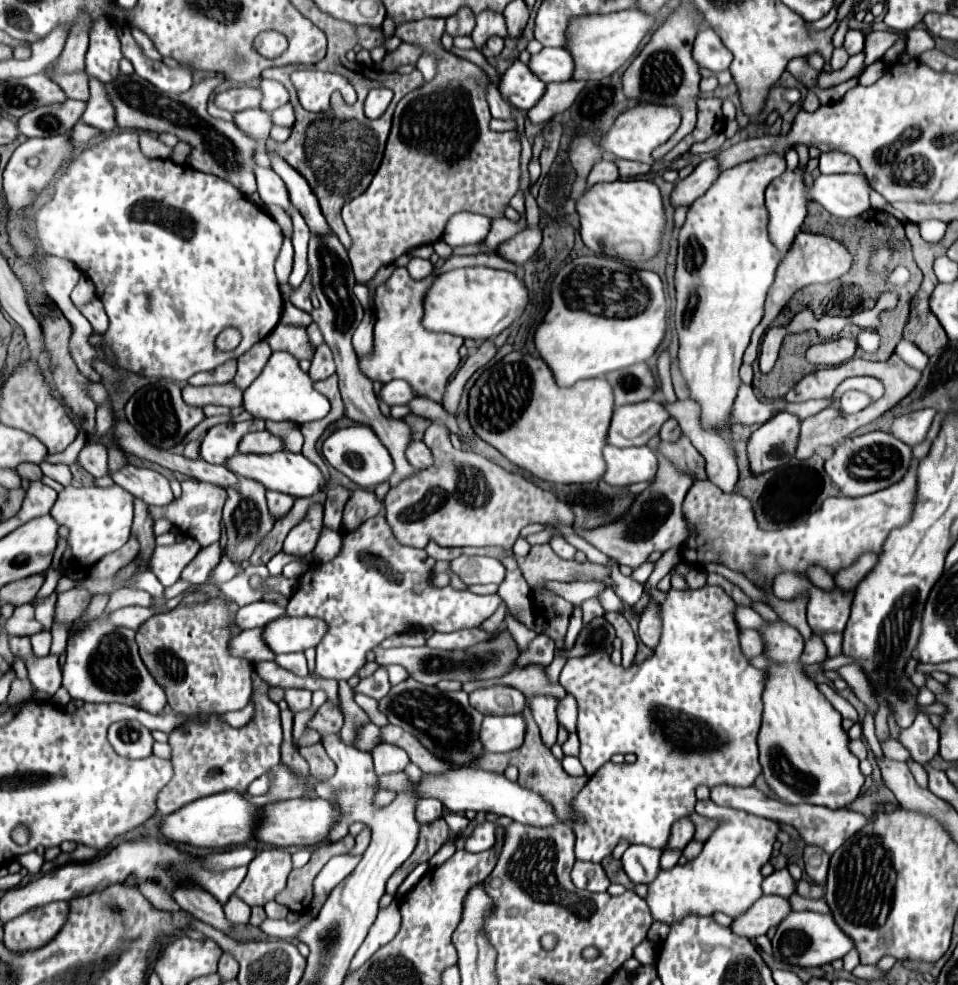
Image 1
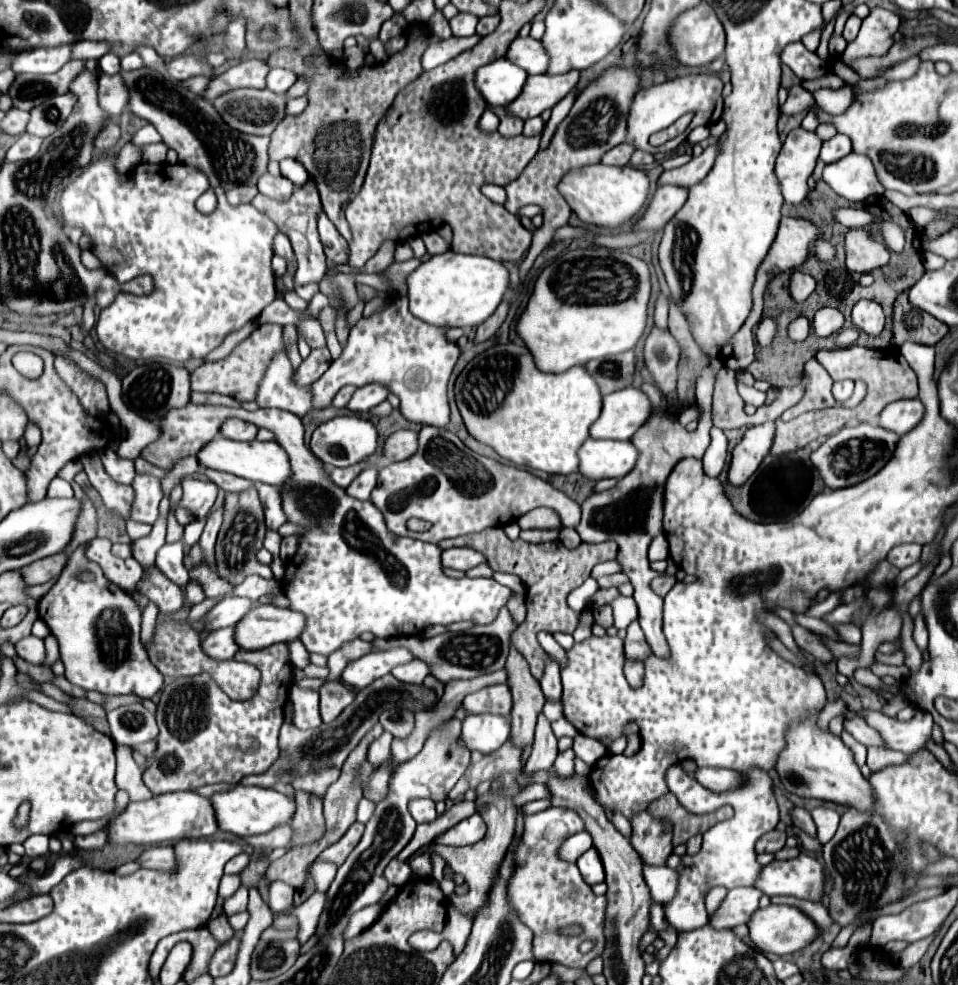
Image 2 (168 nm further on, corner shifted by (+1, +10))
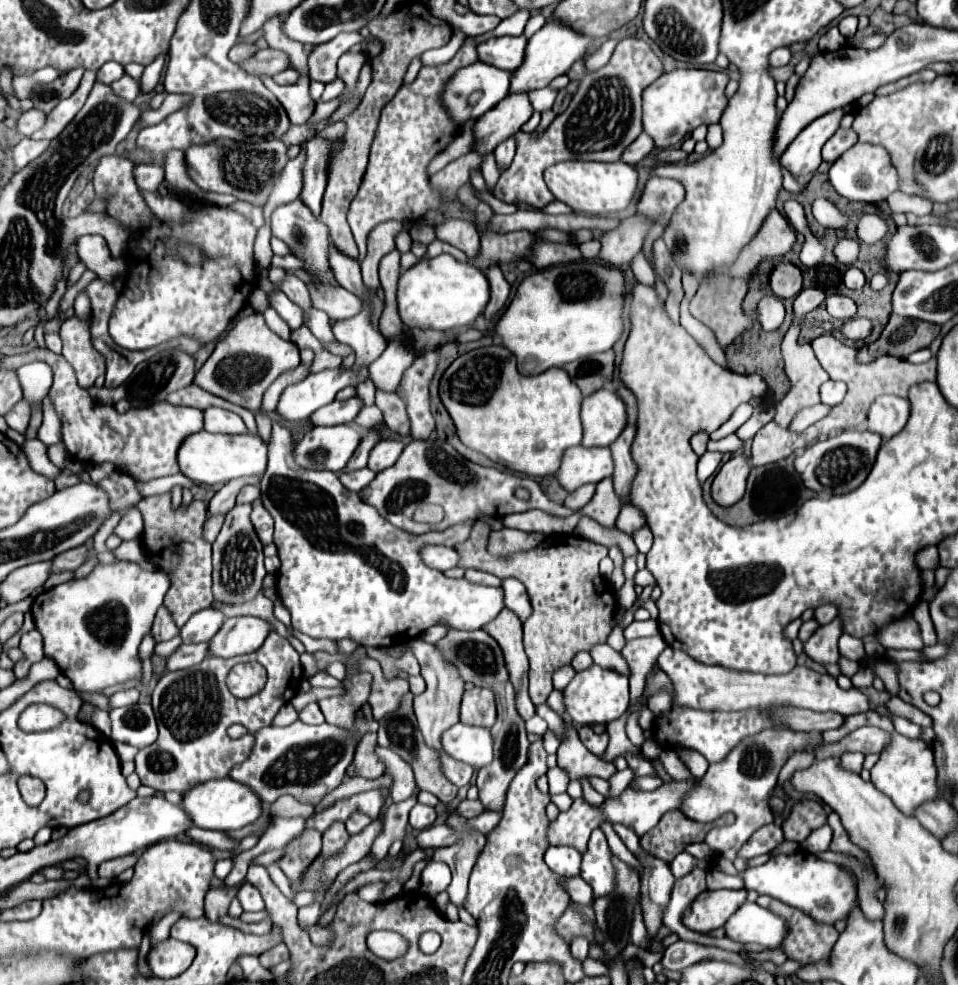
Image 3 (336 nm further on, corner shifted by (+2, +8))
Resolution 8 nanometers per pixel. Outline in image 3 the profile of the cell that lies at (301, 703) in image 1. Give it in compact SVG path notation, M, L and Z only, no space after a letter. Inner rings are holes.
M317 702L307 704L307 706L301 710L299 720L301 720L301 722L307 722L307 724L321 724L321 722L325 722L325 718L323 718Z

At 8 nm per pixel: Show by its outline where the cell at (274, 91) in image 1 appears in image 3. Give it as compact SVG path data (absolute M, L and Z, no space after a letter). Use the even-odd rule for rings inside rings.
M287 68L287 70L279 72L279 74L275 74L273 80L275 80L277 84L295 84L295 82L299 80L299 72L297 72L295 68Z

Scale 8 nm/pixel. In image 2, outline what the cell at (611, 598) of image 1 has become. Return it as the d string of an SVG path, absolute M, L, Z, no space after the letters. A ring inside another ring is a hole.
M618 596L612 600L612 608L614 608L614 626L618 630L624 630L628 628L628 624L632 620L636 620L638 616L638 608L636 608L636 602L634 598L628 598L628 596Z

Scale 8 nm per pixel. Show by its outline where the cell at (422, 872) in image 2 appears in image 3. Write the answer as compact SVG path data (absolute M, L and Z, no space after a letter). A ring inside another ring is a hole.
M429 862L421 874L421 894L431 900L451 882L451 870L443 862Z

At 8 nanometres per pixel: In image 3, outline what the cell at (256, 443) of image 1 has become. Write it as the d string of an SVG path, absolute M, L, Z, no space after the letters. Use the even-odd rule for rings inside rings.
M207 408L203 410L203 422L207 432L219 432L219 434L245 434L247 428L243 420L223 408Z

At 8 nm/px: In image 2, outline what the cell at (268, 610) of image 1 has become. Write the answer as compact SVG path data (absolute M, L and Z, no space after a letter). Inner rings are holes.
M224 598L206 614L208 632L226 628L226 626L236 626L236 622L240 622L250 608L252 608L252 602L248 598Z

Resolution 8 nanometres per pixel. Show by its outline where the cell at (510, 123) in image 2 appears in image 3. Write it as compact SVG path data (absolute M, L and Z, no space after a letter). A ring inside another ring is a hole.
M507 138L503 144L499 144L495 148L495 162L497 162L497 168L503 172L511 166L511 160L515 156L515 138Z

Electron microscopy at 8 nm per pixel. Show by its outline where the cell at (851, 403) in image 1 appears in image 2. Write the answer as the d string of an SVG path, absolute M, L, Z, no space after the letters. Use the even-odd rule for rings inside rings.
M852 380L834 382L832 392L834 392L834 398L836 398L838 402L844 402L844 400L848 400L848 398L852 396L852 392L854 392L854 382L852 382Z

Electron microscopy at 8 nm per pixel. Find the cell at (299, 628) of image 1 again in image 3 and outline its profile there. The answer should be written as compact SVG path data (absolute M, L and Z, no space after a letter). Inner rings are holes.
M255 616L227 618L219 632L209 640L209 654L219 658L233 658L255 652L271 632L271 624Z

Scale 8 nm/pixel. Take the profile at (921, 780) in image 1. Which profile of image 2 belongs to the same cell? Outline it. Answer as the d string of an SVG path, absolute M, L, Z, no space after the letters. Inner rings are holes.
M868 750L868 768L872 772L882 770L886 766L898 766L898 764L906 764L908 762L908 754L904 752L894 752L894 750Z

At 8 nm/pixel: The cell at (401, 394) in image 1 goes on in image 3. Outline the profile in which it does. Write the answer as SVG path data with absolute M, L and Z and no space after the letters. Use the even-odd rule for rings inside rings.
M349 398L345 402L331 402L311 414L311 426L337 426L337 424L351 424L357 412L361 410L361 404L357 398Z

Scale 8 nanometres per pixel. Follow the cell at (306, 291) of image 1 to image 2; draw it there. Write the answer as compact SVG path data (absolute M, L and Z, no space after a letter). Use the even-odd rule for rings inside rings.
M310 180L310 186L304 190L294 190L290 200L286 200L286 202L278 202L264 194L258 194L252 200L252 204L258 210L262 210L264 214L268 214L280 226L280 232L290 236L290 242L292 242L292 248L294 248L296 260L298 260L294 284L296 286L304 286L304 284L312 284L312 282L318 284L326 274L326 256L322 252L322 244L318 238L318 230L316 230L316 214L320 212L320 198L318 198L318 190L316 190L314 182Z

